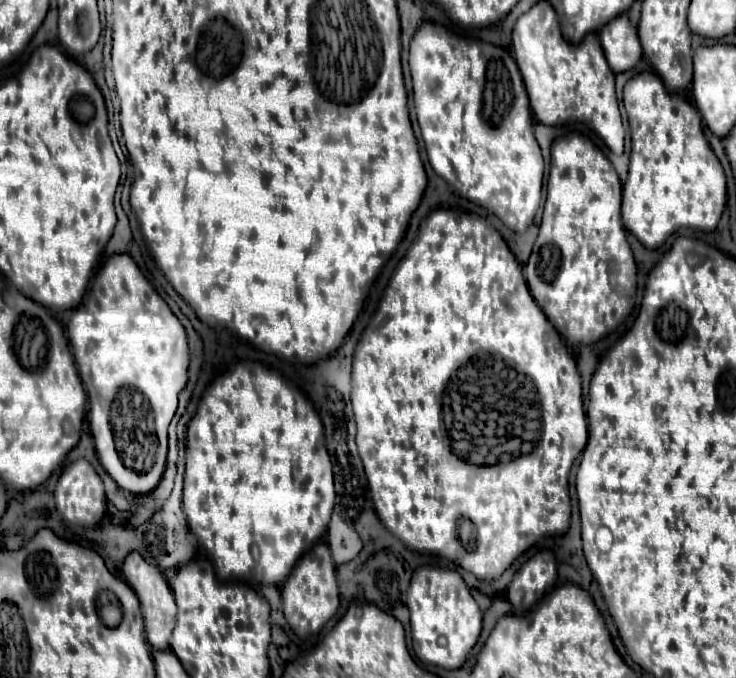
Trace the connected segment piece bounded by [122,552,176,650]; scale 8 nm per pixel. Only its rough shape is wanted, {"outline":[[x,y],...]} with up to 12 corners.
{"outline":[[128,554],[122,576],[140,600],[148,644],[170,646],[176,602],[160,568]]}

